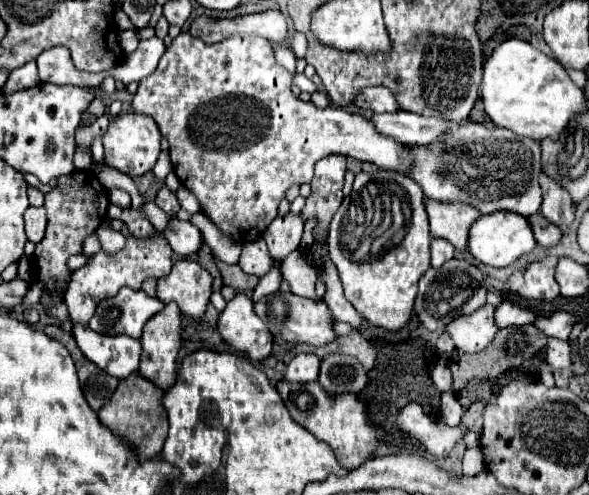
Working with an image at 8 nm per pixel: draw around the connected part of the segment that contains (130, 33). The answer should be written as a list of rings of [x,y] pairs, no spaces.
[[[128,29],[124,31],[120,31],[118,36],[118,41],[120,45],[122,45],[122,49],[124,49],[124,53],[128,55],[130,53],[130,49],[136,49],[136,45],[138,45],[138,35],[134,29]]]

